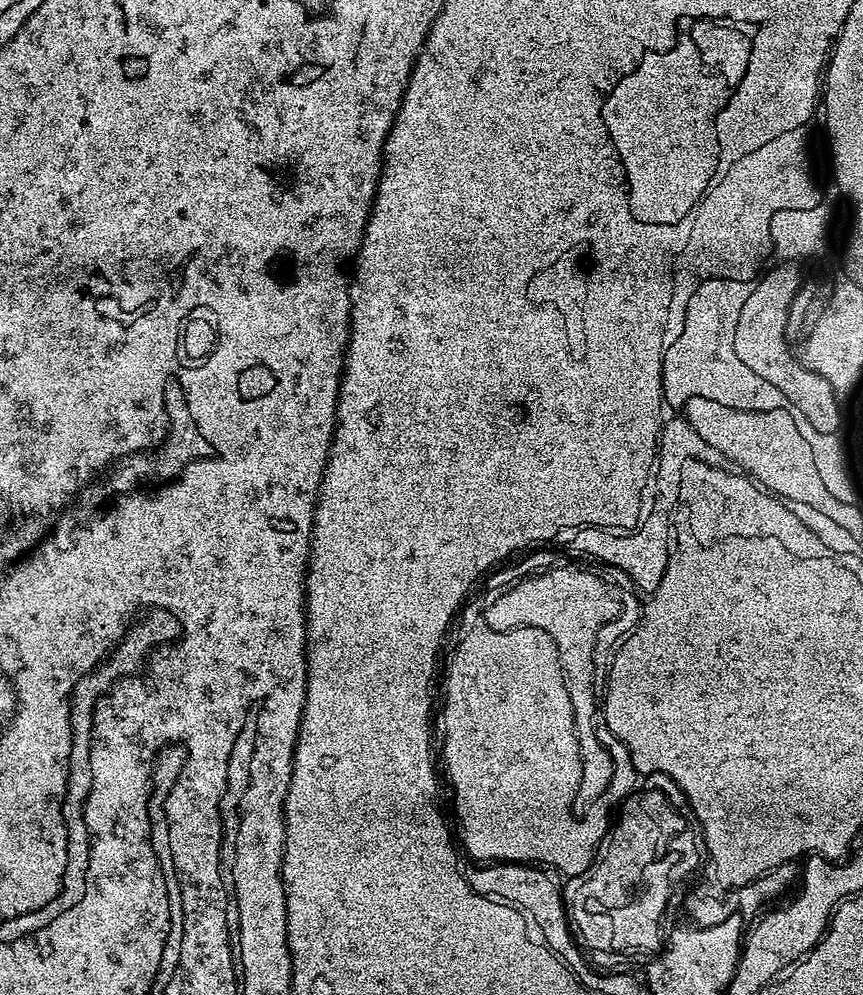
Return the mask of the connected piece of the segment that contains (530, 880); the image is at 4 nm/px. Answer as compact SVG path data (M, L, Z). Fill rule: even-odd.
M492 862L487 866L472 867L476 868L467 869L466 875L468 885L474 891L489 896L492 900L498 900L502 904L509 904L511 908L516 908L523 916L527 916L534 922L534 926L538 926L538 930L542 930L542 938L548 949L576 977L583 977L584 960L580 957L581 949L574 939L574 932L566 915L566 901L562 895L561 885L559 883L556 885L547 871L519 862Z

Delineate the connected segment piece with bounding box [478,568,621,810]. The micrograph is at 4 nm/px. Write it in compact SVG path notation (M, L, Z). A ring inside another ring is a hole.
M552 568L537 576L525 575L519 583L513 583L478 619L490 628L508 628L514 624L536 624L548 632L548 640L556 640L564 668L570 678L572 700L578 716L578 736L582 738L584 756L584 784L578 792L576 808L582 810L600 792L602 782L610 777L608 756L592 737L592 715L598 711L598 677L594 666L594 642L598 630L606 626L620 612L621 601L616 600L612 588L600 576L587 572L584 568Z

